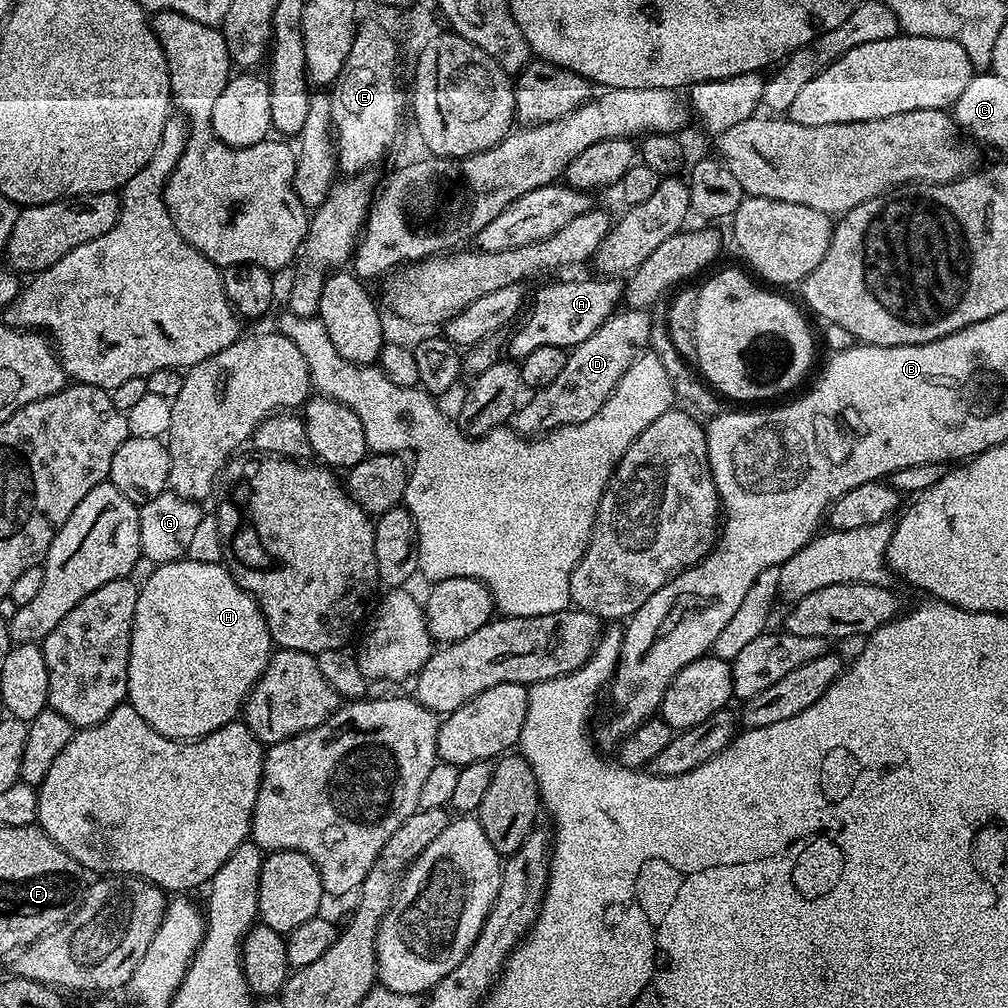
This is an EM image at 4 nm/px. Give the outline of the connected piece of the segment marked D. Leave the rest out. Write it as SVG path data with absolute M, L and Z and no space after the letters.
M625 307L612 313L610 319L602 322L586 342L571 349L566 358L566 366L558 373L558 378L550 386L537 388L532 396L523 401L514 413L514 428L522 436L535 438L552 432L555 428L565 428L586 418L594 418L598 410L610 398L618 386L622 374L649 347L648 339L652 329L651 315L643 308Z

